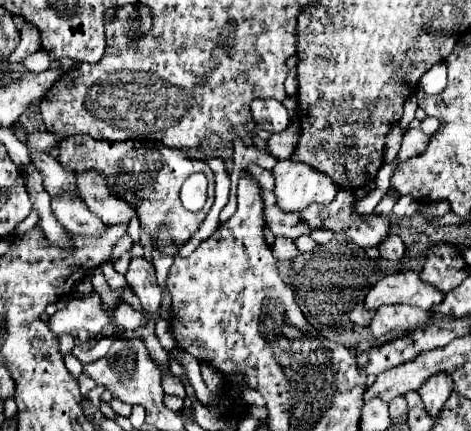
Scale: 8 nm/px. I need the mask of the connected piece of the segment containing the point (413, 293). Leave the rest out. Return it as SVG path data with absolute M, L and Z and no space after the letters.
M397 271L379 279L365 295L367 309L379 309L381 305L407 303L419 309L431 309L445 299L445 293L427 287L417 271Z

